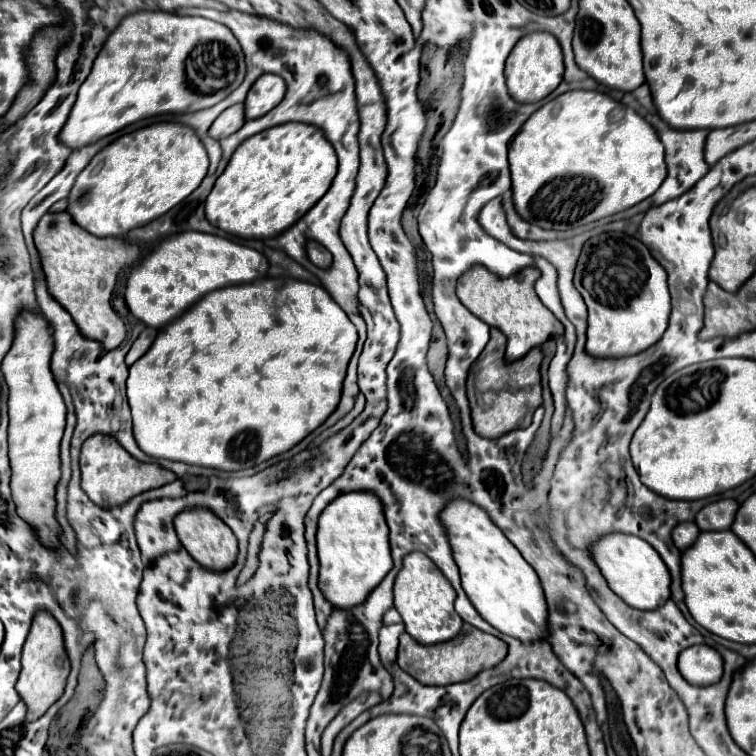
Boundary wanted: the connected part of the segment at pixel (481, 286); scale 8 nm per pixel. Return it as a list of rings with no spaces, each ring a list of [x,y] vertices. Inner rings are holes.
[[[482,265],[470,267],[458,283],[456,283],[456,295],[458,299],[482,321],[486,321],[490,327],[498,327],[506,337],[506,361],[516,361],[524,353],[528,353],[532,347],[542,345],[550,335],[556,333],[556,317],[548,307],[542,305],[534,291],[534,283],[540,277],[540,271],[536,267],[526,267],[506,279],[496,277]]]

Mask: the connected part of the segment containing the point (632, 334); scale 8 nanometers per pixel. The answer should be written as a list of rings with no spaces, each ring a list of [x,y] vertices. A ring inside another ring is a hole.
[[[602,233],[586,241],[576,265],[574,285],[588,307],[586,351],[596,359],[638,355],[658,343],[668,327],[668,275],[642,241],[626,233]]]

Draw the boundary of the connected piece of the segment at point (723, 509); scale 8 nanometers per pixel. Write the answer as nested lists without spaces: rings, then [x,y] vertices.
[[[720,499],[708,503],[696,513],[696,525],[700,531],[724,531],[730,529],[732,519],[736,517],[738,503],[734,499]]]

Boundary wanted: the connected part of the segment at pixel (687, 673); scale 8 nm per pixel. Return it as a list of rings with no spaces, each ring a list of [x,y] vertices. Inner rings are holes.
[[[692,645],[678,657],[678,671],[692,685],[710,685],[722,677],[722,657],[708,645]]]

